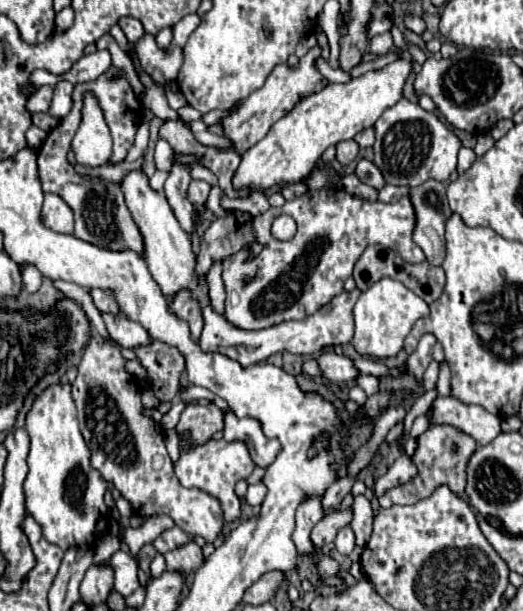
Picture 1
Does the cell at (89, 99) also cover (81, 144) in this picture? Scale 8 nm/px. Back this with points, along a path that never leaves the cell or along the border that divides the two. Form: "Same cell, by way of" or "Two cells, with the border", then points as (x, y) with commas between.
Same cell, by way of (89, 124)

